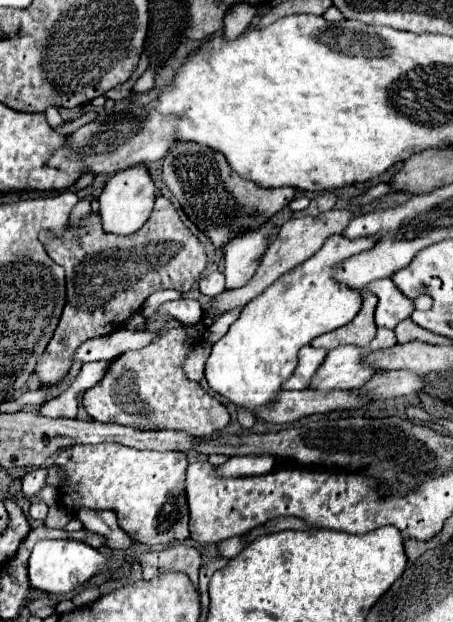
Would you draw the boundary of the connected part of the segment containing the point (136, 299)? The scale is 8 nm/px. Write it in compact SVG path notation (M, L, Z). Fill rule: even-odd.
M156 197L150 219L144 223L142 229L138 229L136 233L132 233L128 237L116 237L110 233L102 233L100 217L98 217L98 213L92 213L86 221L86 235L76 235L76 233L66 231L64 237L56 237L56 235L44 231L40 235L40 241L46 249L46 253L58 265L62 265L66 269L66 289L68 289L66 307L64 307L64 313L60 317L60 323L56 327L56 333L36 363L34 375L38 377L40 387L58 385L68 375L74 353L84 341L94 339L94 337L102 337L102 335L108 335L108 333L120 329L122 321L126 317L130 317L132 313L136 313L140 309L140 305L154 291L176 289L180 293L186 293L206 267L206 251L204 251L202 243L184 227L174 205L166 197Z

